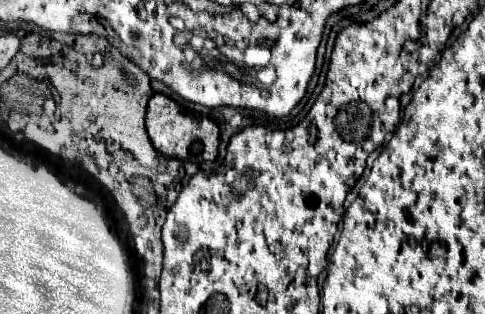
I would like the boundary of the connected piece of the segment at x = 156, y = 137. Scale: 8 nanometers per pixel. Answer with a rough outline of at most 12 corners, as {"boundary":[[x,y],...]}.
{"boundary":[[168,95],[148,101],[146,131],[166,157],[214,161],[220,127]]}

